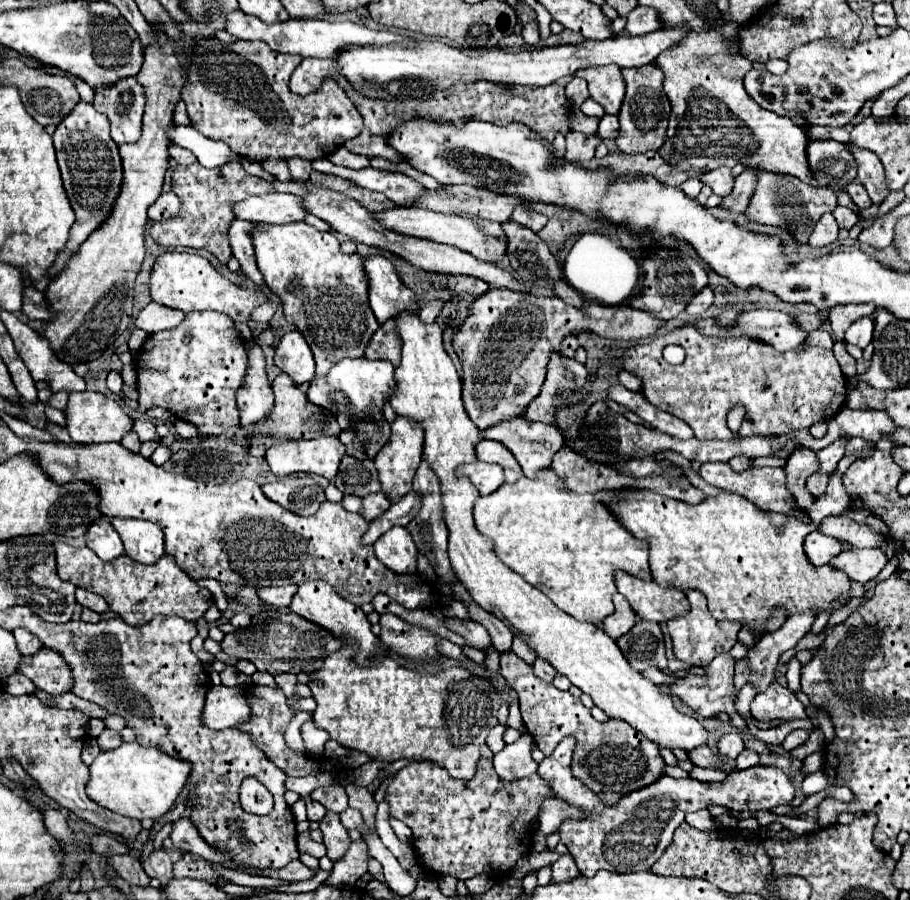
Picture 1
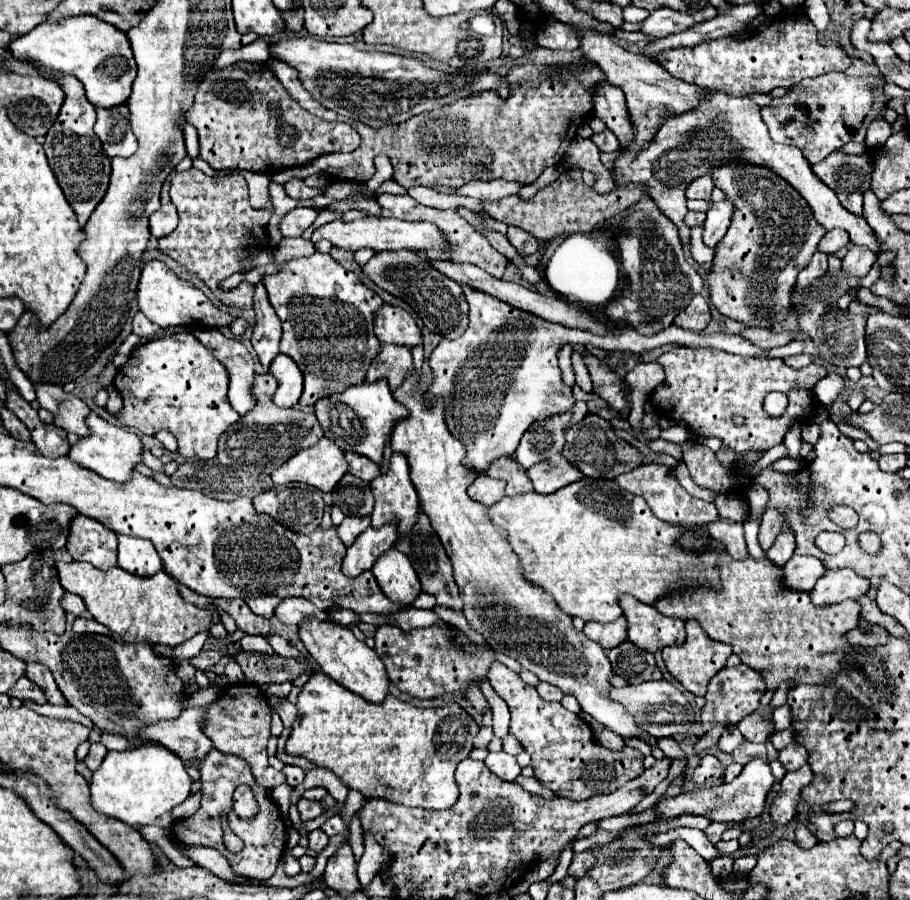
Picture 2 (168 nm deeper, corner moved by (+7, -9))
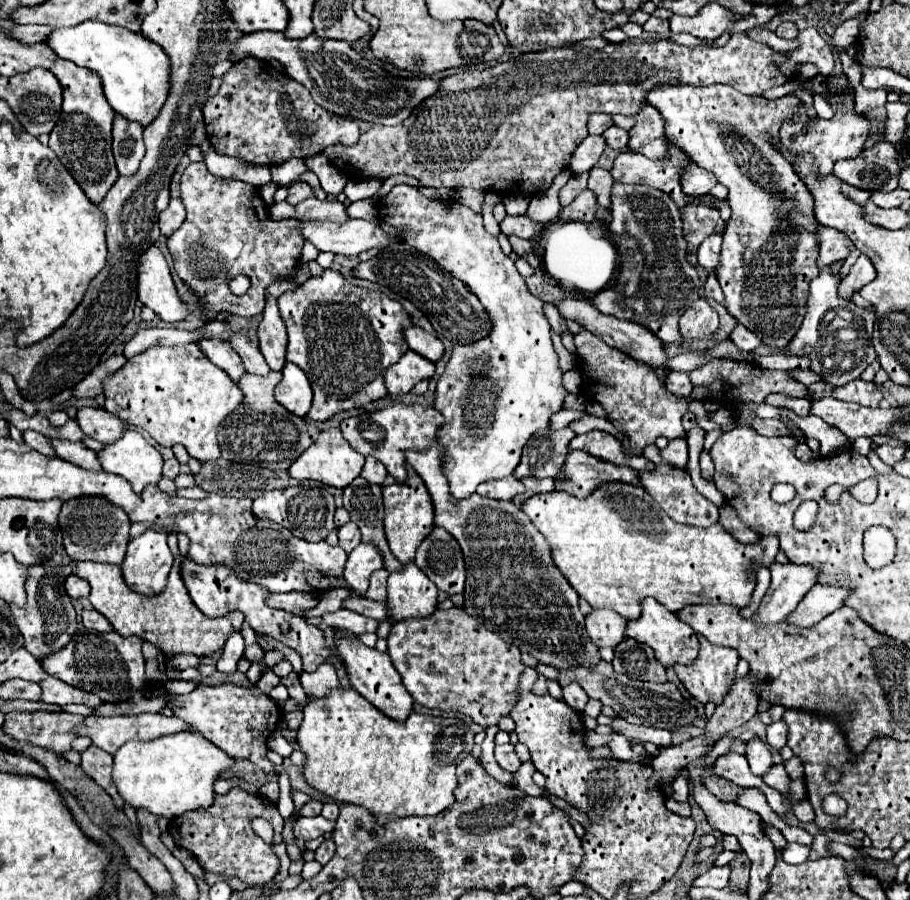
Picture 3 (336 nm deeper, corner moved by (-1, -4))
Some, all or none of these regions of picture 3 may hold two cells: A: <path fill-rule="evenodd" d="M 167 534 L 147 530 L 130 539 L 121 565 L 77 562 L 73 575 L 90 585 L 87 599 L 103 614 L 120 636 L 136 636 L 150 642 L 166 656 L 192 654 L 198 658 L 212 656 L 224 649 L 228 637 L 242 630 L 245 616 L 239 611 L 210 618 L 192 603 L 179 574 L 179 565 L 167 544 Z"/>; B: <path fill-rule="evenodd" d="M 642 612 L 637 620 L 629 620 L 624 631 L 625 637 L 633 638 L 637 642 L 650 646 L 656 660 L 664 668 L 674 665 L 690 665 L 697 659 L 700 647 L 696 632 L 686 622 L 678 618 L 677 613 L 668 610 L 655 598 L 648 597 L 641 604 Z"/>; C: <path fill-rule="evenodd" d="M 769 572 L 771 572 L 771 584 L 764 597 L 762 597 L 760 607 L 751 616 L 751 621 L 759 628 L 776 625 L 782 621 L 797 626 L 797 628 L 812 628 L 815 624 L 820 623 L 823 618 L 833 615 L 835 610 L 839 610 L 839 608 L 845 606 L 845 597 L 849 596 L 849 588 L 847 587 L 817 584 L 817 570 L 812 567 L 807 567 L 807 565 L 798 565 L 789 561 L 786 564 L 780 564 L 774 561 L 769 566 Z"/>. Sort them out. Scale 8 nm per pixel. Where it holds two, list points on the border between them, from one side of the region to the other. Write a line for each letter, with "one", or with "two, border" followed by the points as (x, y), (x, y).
A: two, border (177, 563), (169, 572), (163, 589), (152, 596), (142, 595), (125, 583), (119, 565)
B: one
C: two, border (816, 582), (786, 616), (785, 620)

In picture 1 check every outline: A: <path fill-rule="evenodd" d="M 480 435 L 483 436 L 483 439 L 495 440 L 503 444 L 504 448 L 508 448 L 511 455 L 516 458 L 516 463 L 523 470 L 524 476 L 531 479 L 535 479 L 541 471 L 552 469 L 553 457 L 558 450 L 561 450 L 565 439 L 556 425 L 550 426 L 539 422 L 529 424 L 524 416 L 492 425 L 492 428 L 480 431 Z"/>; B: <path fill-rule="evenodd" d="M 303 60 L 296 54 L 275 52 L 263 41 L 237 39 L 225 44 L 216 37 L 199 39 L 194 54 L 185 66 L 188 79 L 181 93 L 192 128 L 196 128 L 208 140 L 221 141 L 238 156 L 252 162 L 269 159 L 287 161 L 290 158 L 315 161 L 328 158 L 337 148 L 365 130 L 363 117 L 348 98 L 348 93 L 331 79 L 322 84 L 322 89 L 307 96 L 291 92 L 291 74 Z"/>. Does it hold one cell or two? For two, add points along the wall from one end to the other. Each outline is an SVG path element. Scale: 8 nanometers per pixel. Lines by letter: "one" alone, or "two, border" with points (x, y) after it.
A: one
B: one

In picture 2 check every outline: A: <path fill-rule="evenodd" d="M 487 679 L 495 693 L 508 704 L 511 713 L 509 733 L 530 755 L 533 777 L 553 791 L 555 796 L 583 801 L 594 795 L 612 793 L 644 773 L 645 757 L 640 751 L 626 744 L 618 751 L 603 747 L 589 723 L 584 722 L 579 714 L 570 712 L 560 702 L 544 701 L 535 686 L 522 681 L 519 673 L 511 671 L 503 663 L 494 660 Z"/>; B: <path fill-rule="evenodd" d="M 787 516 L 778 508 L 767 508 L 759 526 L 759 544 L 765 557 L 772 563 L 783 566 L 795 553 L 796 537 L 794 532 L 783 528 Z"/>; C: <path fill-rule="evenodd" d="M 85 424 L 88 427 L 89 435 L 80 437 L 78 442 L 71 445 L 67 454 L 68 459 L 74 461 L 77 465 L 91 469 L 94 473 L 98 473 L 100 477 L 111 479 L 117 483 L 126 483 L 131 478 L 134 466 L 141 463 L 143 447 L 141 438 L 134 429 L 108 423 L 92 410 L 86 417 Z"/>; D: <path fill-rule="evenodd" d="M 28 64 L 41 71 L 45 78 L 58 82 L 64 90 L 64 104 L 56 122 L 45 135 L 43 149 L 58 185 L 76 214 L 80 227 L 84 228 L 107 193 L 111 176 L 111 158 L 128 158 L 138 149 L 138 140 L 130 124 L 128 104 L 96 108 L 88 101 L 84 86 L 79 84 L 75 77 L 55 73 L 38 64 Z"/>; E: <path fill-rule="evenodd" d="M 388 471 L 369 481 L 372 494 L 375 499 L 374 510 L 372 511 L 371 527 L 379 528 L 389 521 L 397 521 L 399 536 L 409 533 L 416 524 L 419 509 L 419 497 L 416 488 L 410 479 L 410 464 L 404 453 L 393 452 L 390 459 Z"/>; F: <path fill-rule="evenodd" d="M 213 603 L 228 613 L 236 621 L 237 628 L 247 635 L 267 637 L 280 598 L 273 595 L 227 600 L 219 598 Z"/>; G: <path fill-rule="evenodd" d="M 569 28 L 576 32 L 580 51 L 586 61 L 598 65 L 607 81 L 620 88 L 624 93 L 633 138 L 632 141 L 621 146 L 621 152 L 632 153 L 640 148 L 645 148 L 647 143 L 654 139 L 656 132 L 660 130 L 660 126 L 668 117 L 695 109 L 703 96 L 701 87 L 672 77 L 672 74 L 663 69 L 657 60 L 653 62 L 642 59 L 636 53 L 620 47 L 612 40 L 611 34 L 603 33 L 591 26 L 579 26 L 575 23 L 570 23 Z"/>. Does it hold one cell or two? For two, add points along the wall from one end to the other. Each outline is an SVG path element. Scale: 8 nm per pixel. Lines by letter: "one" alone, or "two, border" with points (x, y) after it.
A: one
B: two, border (782, 527), (773, 540), (764, 552)
C: one
D: two, border (97, 108), (92, 129), (101, 142), (103, 150), (111, 157)
E: one
F: two, border (245, 599), (245, 604), (256, 614), (271, 620)
G: one

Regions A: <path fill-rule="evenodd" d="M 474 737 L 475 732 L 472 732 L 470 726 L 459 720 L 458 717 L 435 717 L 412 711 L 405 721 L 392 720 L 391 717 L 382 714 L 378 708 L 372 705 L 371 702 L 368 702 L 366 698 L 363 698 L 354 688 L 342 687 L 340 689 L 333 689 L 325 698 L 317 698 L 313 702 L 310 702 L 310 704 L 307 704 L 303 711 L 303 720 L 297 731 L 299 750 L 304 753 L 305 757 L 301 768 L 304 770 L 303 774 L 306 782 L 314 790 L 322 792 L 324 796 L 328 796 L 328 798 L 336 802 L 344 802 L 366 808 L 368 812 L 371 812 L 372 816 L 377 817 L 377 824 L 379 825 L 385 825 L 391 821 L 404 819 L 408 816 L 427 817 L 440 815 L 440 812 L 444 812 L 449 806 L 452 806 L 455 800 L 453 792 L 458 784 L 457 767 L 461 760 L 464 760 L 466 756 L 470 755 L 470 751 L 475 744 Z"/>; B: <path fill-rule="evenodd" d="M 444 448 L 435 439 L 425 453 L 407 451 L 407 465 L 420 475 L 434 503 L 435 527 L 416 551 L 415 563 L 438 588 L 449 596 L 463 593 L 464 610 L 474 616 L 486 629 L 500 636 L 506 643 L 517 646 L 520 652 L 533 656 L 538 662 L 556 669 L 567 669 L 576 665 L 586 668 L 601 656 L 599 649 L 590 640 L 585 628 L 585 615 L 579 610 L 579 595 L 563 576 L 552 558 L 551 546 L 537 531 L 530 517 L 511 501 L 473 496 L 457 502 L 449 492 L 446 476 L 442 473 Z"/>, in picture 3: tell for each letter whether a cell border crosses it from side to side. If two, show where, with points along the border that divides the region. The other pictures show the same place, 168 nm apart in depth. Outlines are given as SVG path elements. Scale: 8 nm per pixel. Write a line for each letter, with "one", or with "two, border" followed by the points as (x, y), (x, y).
A: one
B: two, border (435, 526), (443, 527), (455, 539), (462, 552), (465, 569), (463, 592)

